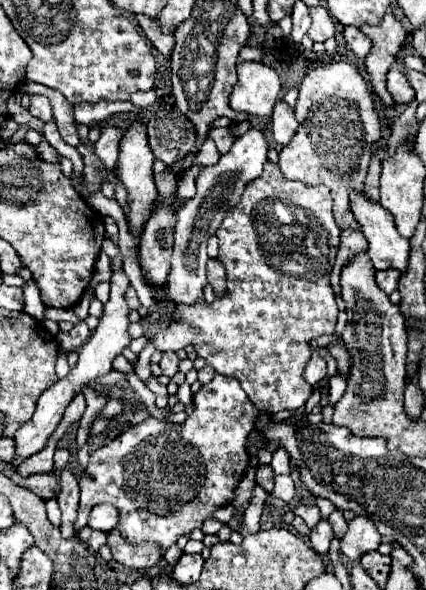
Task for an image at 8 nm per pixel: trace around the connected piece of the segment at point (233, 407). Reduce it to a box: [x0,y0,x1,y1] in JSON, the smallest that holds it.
[75,374,255,554]

